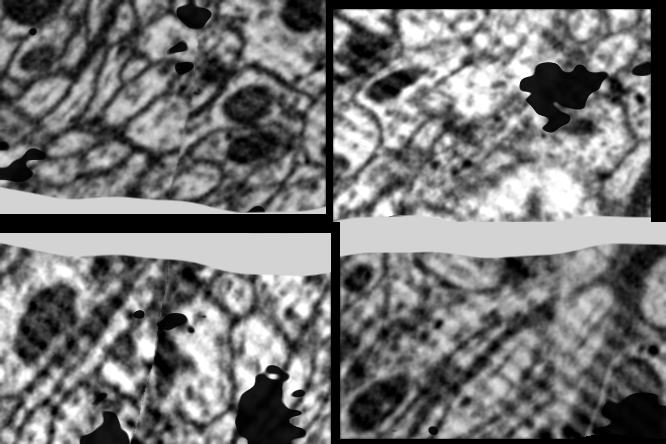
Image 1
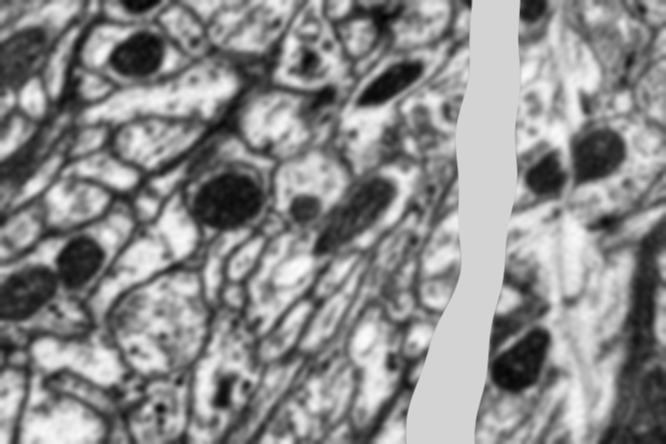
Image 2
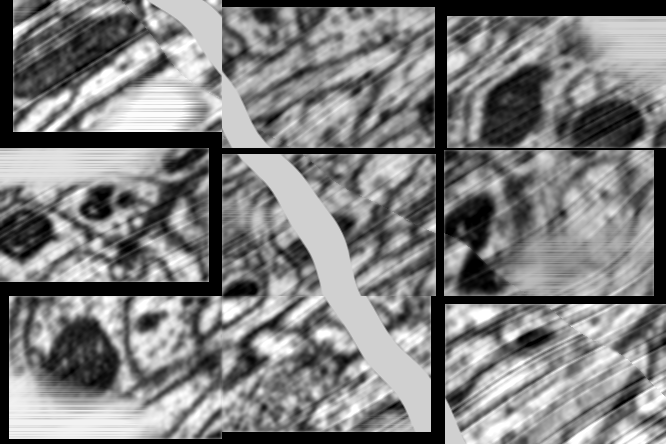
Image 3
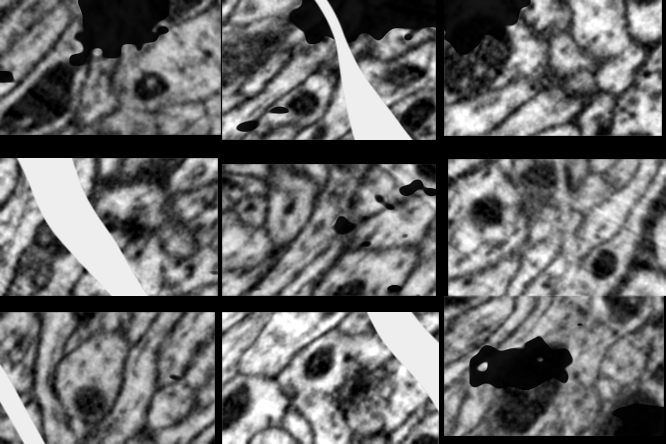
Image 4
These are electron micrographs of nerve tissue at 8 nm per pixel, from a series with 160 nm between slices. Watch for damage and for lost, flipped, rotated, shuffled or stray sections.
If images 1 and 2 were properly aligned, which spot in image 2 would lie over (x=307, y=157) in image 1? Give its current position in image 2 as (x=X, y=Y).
(x=282, y=209)

